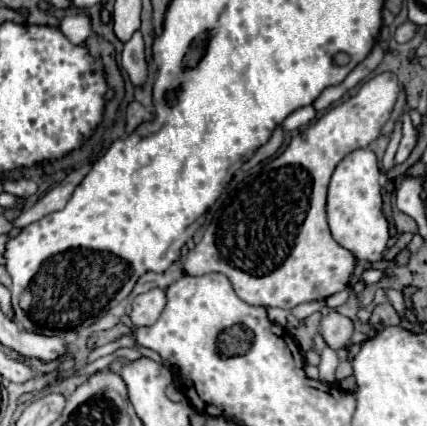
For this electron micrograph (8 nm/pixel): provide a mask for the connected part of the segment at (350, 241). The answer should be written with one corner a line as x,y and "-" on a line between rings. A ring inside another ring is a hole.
361,148
345,156
335,168
327,192
327,218
331,236
337,244
347,248
355,260
375,262
387,249
389,240
388,222
381,210
381,186
379,186
379,164
371,150

